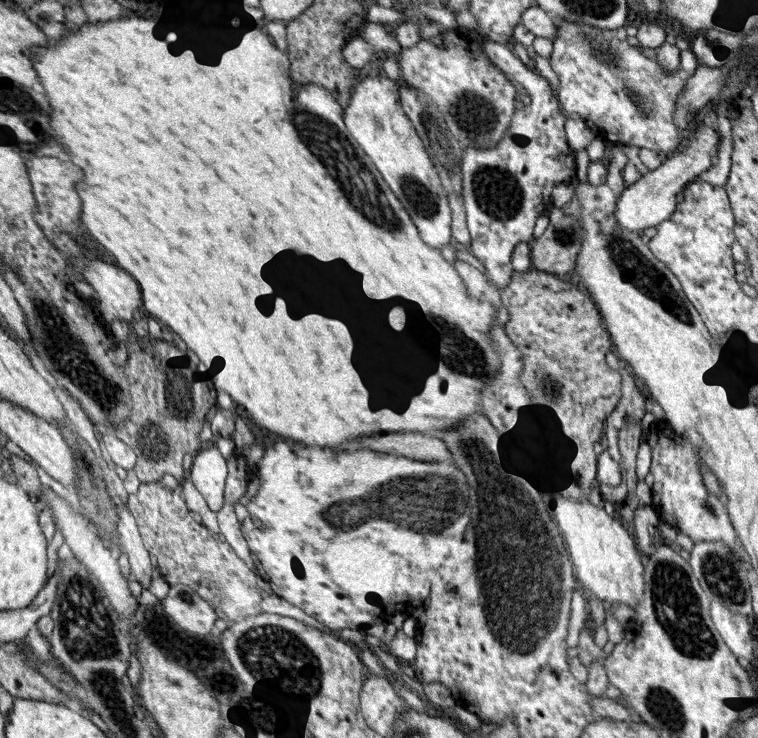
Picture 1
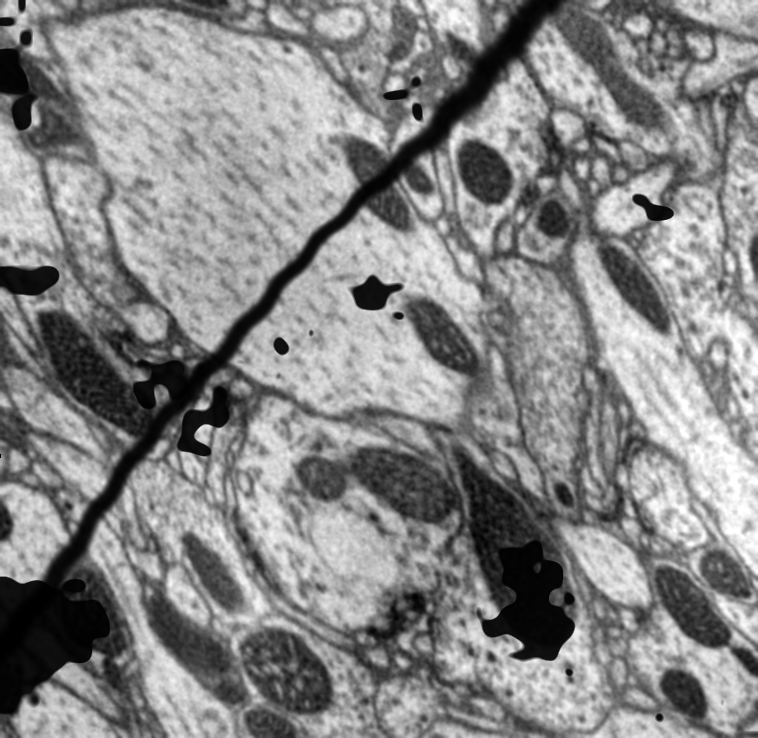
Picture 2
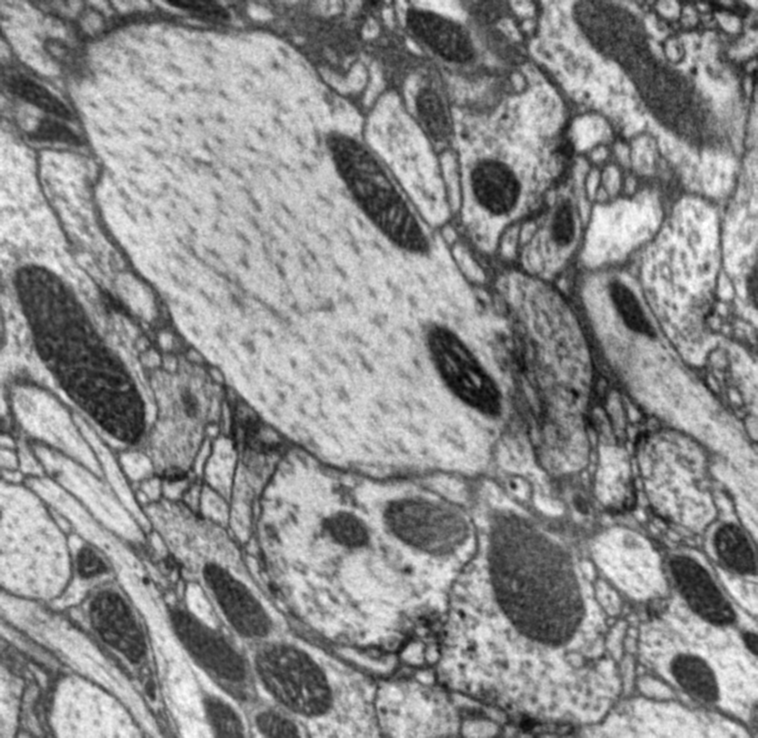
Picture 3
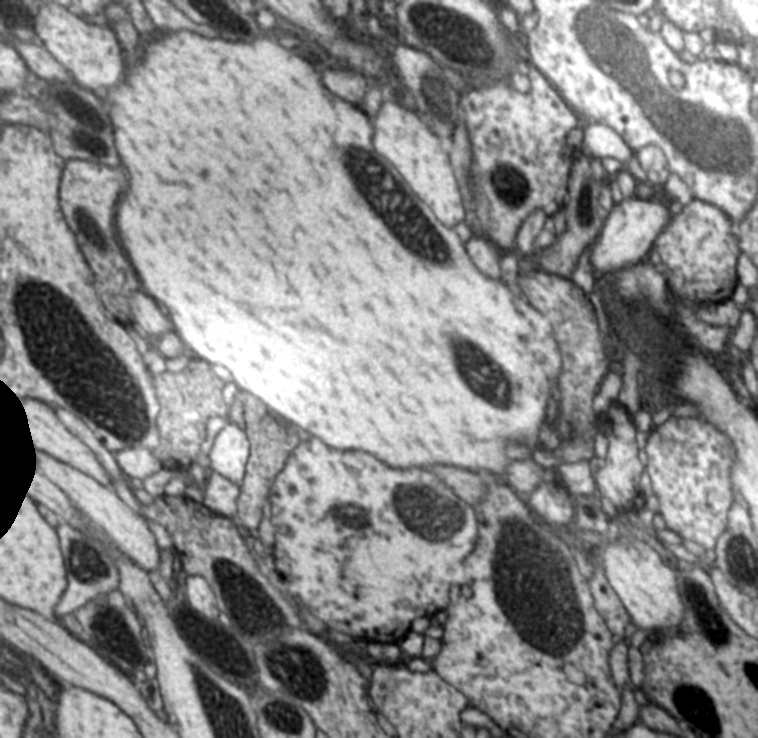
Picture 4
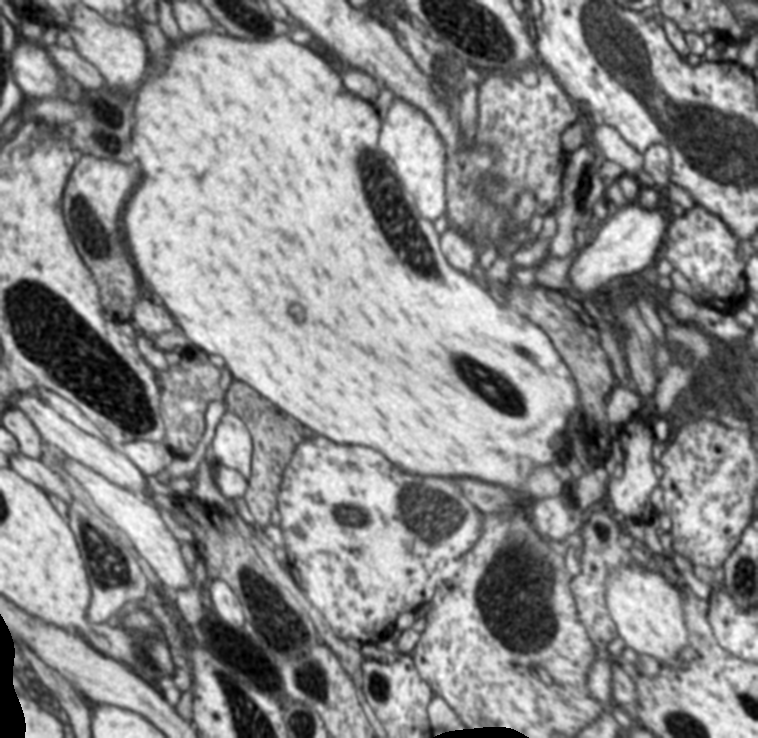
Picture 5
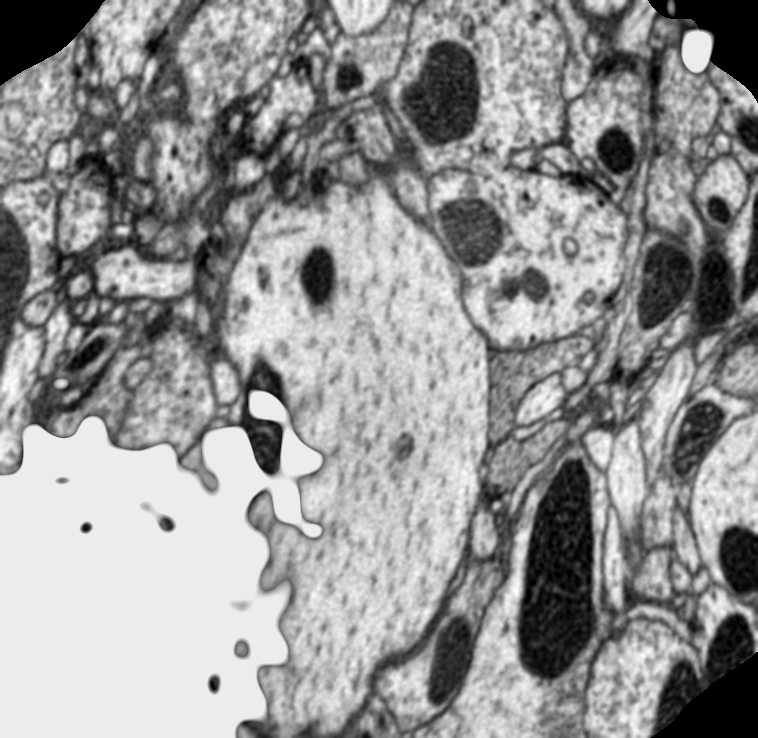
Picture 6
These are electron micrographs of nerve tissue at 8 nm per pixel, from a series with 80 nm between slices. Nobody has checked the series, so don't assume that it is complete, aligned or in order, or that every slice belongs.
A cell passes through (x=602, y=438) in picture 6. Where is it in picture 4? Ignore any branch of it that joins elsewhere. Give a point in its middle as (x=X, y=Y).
(x=137, y=463)

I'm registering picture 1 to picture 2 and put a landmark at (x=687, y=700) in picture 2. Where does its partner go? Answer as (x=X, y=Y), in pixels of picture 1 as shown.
(x=675, y=721)

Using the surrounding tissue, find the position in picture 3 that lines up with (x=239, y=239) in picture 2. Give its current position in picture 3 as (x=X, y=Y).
(x=214, y=222)

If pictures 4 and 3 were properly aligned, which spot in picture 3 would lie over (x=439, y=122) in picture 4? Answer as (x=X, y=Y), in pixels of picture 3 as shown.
(x=434, y=126)

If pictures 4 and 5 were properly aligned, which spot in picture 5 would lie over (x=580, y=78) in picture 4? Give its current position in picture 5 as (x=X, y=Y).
(x=583, y=73)

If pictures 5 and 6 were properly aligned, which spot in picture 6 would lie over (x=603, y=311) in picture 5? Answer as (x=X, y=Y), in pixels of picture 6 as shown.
(x=185, y=251)

